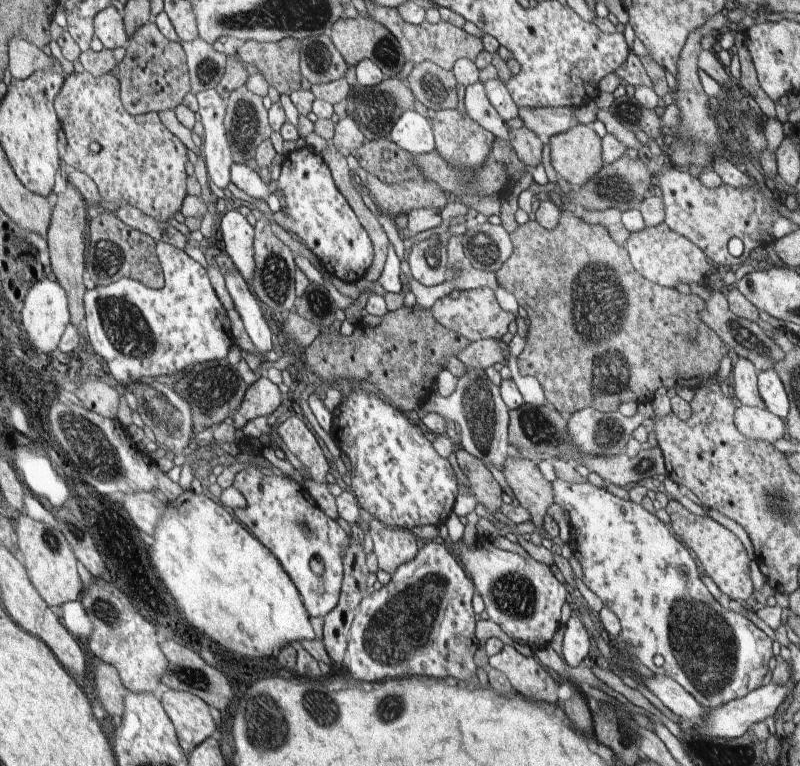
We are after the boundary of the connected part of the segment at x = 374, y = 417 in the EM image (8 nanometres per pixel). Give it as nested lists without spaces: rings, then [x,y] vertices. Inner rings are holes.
[[[363,389],[343,395],[340,406],[333,410],[332,415],[333,425],[329,434],[341,452],[348,456],[352,466],[347,489],[364,510],[368,510],[374,518],[389,527],[411,530],[424,525],[444,524],[458,494],[456,476],[450,462],[436,452],[434,445],[430,444],[430,440],[416,424],[408,422],[400,410],[384,402],[378,394]]]

